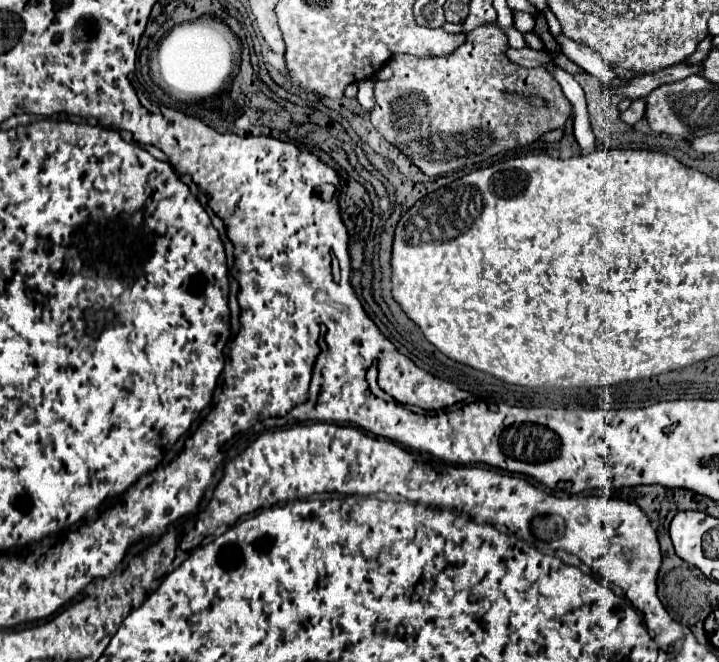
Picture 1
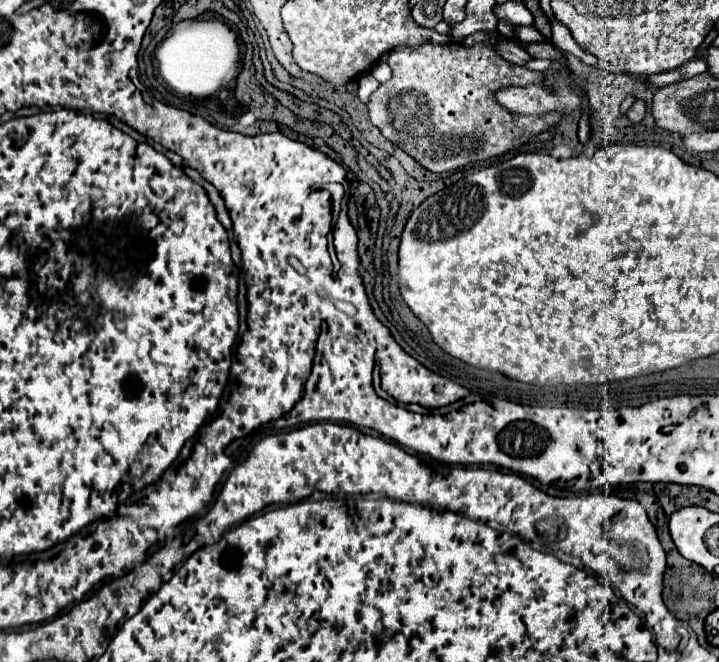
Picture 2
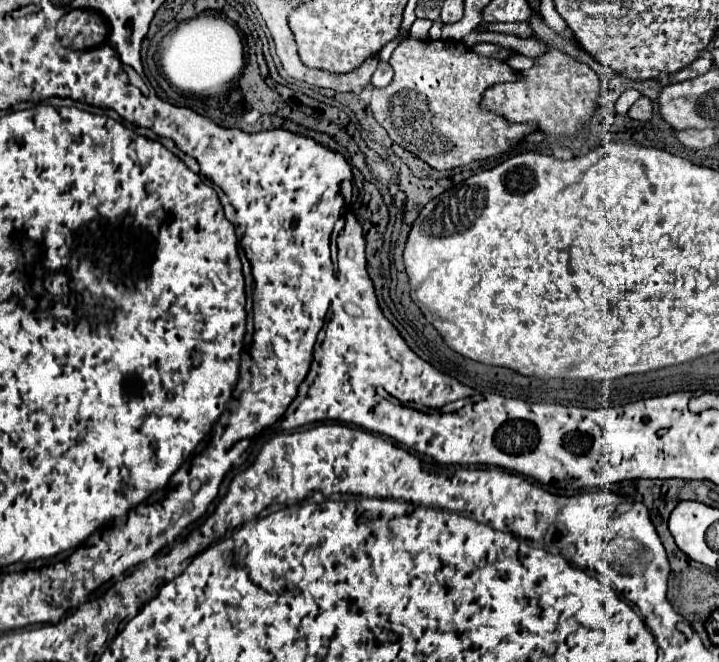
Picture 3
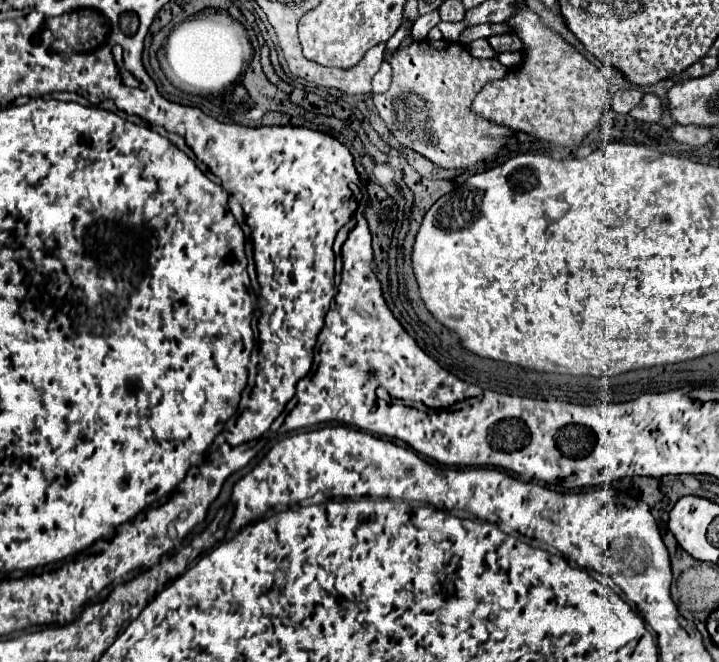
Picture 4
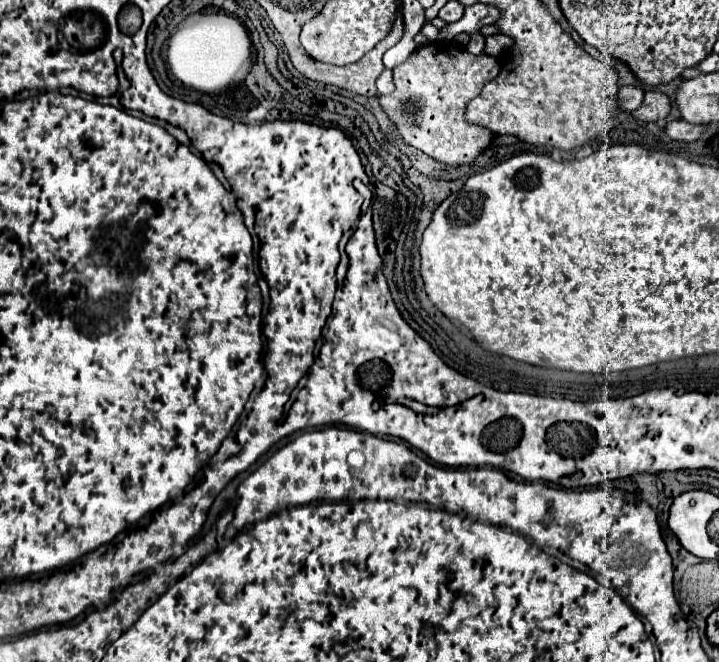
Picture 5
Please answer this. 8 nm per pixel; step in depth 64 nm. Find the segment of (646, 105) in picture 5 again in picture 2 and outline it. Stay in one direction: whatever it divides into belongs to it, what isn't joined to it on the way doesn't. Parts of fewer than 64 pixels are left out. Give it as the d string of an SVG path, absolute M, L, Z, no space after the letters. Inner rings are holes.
M636 100L636 102L630 106L630 110L626 112L626 116L628 116L630 122L642 122L644 114L646 114L646 102L644 102L644 100Z

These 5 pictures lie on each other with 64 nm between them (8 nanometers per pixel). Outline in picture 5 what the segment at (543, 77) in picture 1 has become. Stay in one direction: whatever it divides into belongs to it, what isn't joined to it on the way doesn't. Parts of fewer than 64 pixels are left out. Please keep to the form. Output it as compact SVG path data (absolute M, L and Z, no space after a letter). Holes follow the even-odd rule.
M436 40L432 44L424 44L422 48L416 48L404 64L392 70L396 84L394 92L386 96L378 96L378 102L406 144L422 150L424 154L432 156L442 164L460 166L474 162L496 138L492 130L468 122L464 118L464 112L466 112L466 104L480 92L480 88L500 74L500 62L494 56L474 56L464 48L452 48L452 46L454 44L442 46L442 42Z

